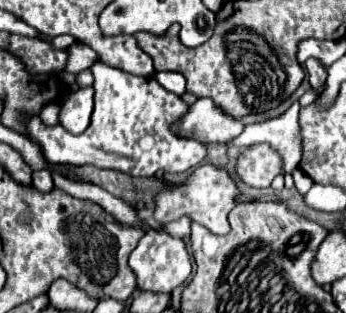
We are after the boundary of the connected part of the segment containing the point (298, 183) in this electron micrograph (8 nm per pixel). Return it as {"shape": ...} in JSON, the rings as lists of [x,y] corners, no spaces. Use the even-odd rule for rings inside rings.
{"shape":[[[297,169],[292,173],[295,187],[297,190],[305,195],[310,188],[313,186],[314,182],[307,176],[301,169]]]}

